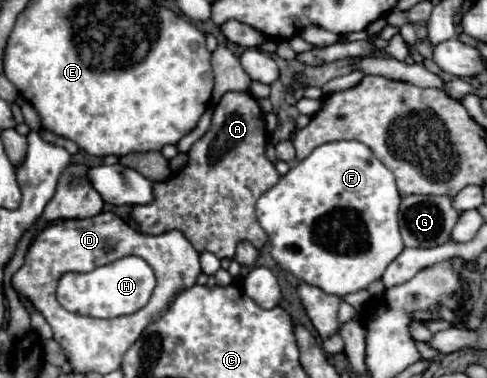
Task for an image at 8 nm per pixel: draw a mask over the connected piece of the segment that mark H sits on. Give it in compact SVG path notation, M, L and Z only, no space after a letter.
M124 257L114 261L114 265L98 267L90 273L66 273L66 287L58 287L58 301L70 313L98 317L98 319L114 319L122 315L132 315L142 309L156 285L154 271L140 257Z

